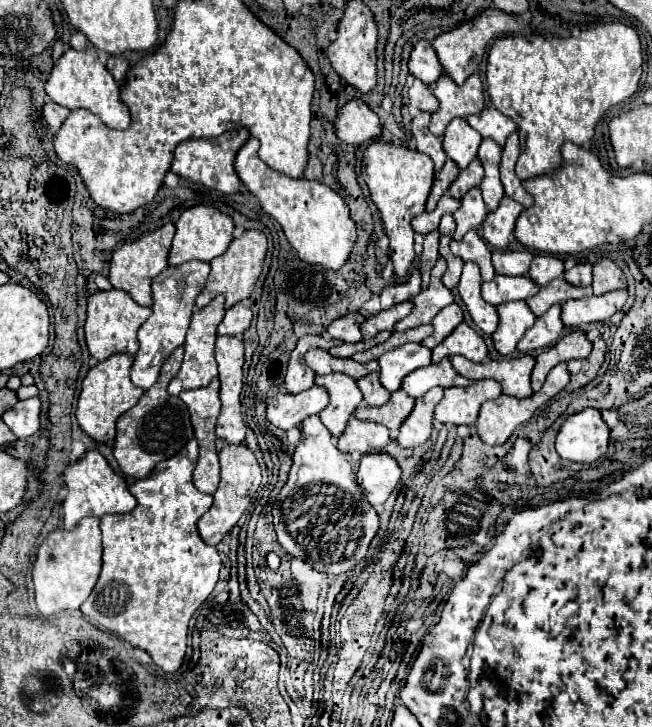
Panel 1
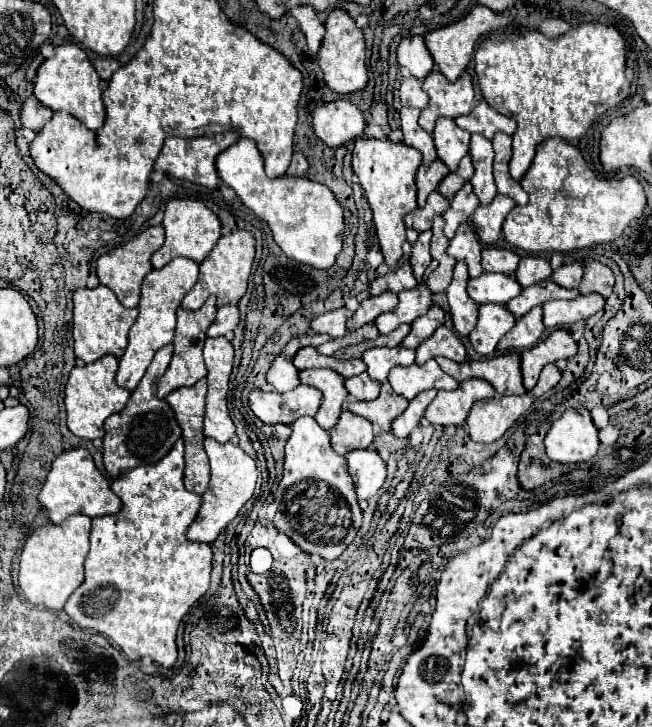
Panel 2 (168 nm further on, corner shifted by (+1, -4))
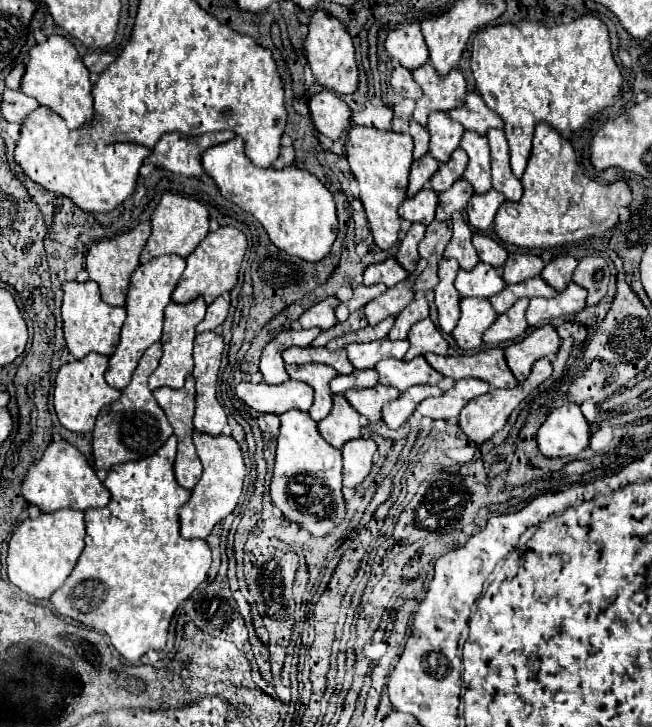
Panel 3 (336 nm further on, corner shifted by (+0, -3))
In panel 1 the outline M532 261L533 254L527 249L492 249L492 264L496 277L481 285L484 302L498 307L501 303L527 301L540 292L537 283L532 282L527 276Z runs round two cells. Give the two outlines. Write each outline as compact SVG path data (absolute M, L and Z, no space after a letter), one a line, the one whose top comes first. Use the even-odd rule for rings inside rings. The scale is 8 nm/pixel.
M492 249L492 264L496 274L505 276L527 276L533 254L524 250L495 250Z
M496 274L494 279L483 282L481 285L484 302L498 307L501 303L512 301L527 301L540 292L537 283L532 282L529 276L505 276Z

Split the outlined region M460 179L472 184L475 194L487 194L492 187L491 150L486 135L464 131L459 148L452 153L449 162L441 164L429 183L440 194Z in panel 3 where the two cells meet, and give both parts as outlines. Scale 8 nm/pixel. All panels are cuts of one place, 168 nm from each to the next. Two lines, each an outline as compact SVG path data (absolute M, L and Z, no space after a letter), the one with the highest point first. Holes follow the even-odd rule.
M464 131L459 148L468 155L467 170L463 179L472 184L475 194L487 194L492 187L491 150L486 135L474 131Z
M456 148L452 153L452 157L449 162L441 164L436 174L432 176L429 183L432 190L440 194L451 188L458 180L463 179L463 174L467 170L468 155L463 148Z

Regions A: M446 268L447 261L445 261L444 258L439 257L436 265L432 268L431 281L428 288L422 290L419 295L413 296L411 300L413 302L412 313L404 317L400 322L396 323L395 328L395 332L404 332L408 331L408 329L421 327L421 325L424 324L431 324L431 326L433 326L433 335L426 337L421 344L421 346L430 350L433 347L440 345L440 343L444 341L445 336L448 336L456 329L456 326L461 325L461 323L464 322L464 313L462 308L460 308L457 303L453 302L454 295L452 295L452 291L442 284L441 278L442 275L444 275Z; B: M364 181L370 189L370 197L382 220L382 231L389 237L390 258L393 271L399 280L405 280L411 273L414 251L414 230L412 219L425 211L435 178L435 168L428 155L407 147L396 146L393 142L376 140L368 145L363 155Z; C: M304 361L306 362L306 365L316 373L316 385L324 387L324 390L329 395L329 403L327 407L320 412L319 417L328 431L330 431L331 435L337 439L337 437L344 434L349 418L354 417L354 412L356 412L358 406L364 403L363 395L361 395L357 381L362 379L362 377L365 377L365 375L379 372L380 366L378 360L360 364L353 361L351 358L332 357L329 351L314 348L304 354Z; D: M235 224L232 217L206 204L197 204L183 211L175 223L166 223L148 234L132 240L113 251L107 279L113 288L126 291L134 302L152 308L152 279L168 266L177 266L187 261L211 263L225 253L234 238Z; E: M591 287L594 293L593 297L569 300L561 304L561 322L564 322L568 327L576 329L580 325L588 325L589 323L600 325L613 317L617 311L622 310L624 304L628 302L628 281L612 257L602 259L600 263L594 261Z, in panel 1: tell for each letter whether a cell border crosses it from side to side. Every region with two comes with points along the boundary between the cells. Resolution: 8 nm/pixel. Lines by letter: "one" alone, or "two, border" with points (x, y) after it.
A: two, border (452, 303), (444, 306), (433, 317), (431, 324)
B: one
C: two, border (317, 376), (329, 372), (343, 372), (356, 382)
D: two, border (175, 223), (175, 233), (167, 255), (167, 263), (169, 265)
E: two, border (626, 289), (620, 288), (594, 295)

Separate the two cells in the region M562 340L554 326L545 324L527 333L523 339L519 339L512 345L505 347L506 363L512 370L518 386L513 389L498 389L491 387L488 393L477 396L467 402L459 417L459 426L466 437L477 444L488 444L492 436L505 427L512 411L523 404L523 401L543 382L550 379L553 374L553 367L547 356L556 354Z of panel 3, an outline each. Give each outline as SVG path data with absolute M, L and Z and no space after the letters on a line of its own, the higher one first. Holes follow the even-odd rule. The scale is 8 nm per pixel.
M545 324L527 333L512 345L505 347L506 363L512 370L518 383L527 381L536 361L556 354L562 340L554 326Z
M542 358L540 361L535 362L530 376L527 381L521 382L513 389L498 389L491 387L488 393L477 396L467 402L466 406L462 409L459 417L459 426L464 432L466 437L477 444L488 444L492 436L505 427L506 421L509 419L512 411L523 404L523 401L535 389L538 388L543 382L550 379L553 374L552 363L548 358Z

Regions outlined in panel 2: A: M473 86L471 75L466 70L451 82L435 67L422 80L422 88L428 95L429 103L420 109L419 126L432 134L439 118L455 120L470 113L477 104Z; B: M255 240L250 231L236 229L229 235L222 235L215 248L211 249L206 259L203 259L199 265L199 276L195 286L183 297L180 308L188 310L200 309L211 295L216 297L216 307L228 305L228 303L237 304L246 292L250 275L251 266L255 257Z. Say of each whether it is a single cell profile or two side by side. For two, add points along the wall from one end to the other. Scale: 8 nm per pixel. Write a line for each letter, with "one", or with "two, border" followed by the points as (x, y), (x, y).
A: one
B: one

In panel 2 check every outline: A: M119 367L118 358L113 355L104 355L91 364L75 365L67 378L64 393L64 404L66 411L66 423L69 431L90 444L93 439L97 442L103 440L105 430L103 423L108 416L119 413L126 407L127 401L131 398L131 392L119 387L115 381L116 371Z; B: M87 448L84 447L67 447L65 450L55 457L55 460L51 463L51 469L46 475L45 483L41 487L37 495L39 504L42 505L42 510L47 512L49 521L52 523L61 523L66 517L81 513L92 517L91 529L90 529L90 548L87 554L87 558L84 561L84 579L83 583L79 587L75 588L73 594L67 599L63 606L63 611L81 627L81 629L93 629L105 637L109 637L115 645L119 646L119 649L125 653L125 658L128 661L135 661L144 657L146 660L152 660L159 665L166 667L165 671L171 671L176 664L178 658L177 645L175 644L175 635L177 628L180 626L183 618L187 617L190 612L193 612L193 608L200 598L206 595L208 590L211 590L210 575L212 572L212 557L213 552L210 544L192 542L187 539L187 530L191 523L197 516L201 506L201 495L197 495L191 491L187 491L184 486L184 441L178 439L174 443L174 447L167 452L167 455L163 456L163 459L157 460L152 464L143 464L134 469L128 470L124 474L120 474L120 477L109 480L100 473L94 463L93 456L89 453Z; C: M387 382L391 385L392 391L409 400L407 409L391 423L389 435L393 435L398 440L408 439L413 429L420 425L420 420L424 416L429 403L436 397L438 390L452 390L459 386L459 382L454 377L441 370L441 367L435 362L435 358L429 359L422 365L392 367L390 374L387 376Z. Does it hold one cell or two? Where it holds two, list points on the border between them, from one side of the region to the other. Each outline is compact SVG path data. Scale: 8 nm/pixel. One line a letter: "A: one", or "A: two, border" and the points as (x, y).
A: one
B: two, border (110, 480), (110, 490), (120, 500), (121, 506), (113, 514), (92, 518)
C: two, border (437, 390), (434, 388), (425, 389), (409, 400)

